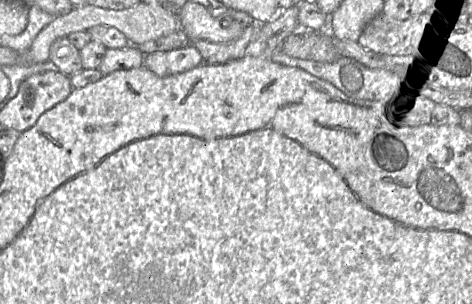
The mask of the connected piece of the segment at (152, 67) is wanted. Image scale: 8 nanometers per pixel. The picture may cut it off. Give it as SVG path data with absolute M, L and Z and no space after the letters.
M190 43L171 51L157 51L145 55L143 65L159 77L181 73L198 66L203 62L202 55Z

